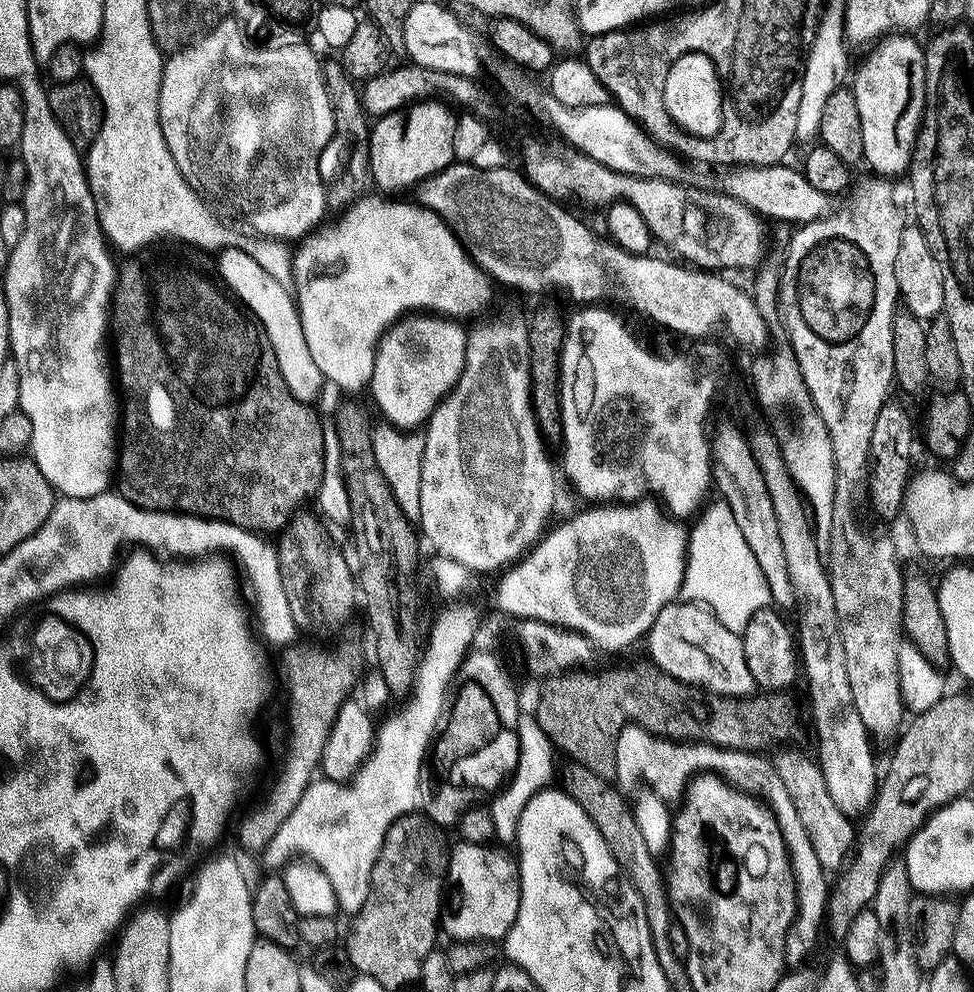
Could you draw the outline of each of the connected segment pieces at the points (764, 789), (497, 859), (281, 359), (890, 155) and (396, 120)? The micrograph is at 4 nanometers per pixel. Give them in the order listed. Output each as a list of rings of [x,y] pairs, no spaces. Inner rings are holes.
[[[629,722],[616,733],[614,749],[614,783],[621,793],[628,794],[631,788],[636,788],[645,780],[647,787],[667,802],[679,801],[683,797],[688,781],[697,774],[715,774],[724,777],[734,788],[747,792],[757,798],[774,805],[776,823],[780,826],[780,833],[784,835],[790,859],[795,872],[796,899],[798,901],[798,915],[786,937],[786,948],[789,953],[796,952],[800,944],[804,944],[816,932],[815,920],[823,921],[826,916],[826,892],[824,880],[820,876],[811,876],[812,868],[816,864],[816,855],[812,849],[810,838],[806,830],[796,817],[796,808],[788,798],[788,791],[784,788],[775,767],[768,764],[755,751],[738,752],[735,748],[718,748],[714,744],[698,744],[695,742],[677,742],[653,736],[641,724]]]
[[[463,842],[457,845],[452,848],[448,863],[443,931],[448,931],[453,941],[503,941],[514,926],[520,909],[520,870],[517,861],[499,852],[496,846]]]
[[[225,248],[219,253],[218,258],[220,258],[218,268],[221,276],[225,280],[223,280],[223,283],[262,322],[266,334],[274,346],[274,354],[278,358],[278,366],[282,370],[282,378],[286,382],[290,394],[294,398],[305,402],[315,401],[315,396],[323,388],[326,388],[326,381],[324,375],[318,370],[318,366],[314,366],[314,358],[310,358],[310,346],[306,346],[306,334],[302,330],[300,312],[296,308],[293,293],[289,289],[283,288],[274,278],[270,278],[270,274],[266,274],[266,270],[262,270],[262,266],[258,266],[258,262],[254,262],[254,258],[250,258],[250,254],[246,254],[241,248]]]
[[[893,34],[877,40],[867,49],[868,57],[860,64],[856,72],[856,81],[850,84],[850,91],[858,102],[858,118],[862,122],[862,150],[864,151],[863,163],[872,167],[871,171],[881,178],[896,178],[896,175],[907,173],[912,162],[912,151],[916,145],[916,136],[920,133],[920,120],[924,116],[924,83],[926,82],[926,66],[924,65],[924,48],[916,41],[917,37],[912,34]]]
[[[432,98],[411,105],[405,112],[379,117],[371,125],[370,134],[373,185],[381,193],[400,194],[403,188],[415,189],[434,173],[448,167],[456,160],[454,130],[457,119],[457,113],[447,103]]]

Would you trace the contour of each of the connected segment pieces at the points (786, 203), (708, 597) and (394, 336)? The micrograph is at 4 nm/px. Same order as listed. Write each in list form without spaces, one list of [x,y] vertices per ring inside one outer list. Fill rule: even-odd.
[[[787,163],[771,164],[765,168],[733,167],[725,171],[718,184],[719,191],[728,196],[738,198],[750,210],[754,210],[761,218],[785,220],[791,226],[809,224],[815,220],[823,220],[833,211],[833,197],[822,190],[814,190],[810,182],[806,182],[803,171],[787,168]],[[769,216],[769,217],[768,217]]]
[[[713,499],[699,513],[696,522],[690,528],[679,599],[703,604],[716,615],[722,626],[726,626],[726,630],[743,634],[750,618],[754,618],[758,610],[769,607],[772,595],[766,586],[766,578],[762,578],[762,570],[758,570],[758,562],[750,546],[746,546],[746,538],[742,538],[742,530],[738,530],[738,522],[732,520],[730,506],[726,506],[724,500]]]
[[[409,314],[385,332],[376,347],[370,393],[387,423],[399,430],[427,425],[432,411],[444,401],[464,369],[468,345],[464,327],[439,314]]]

